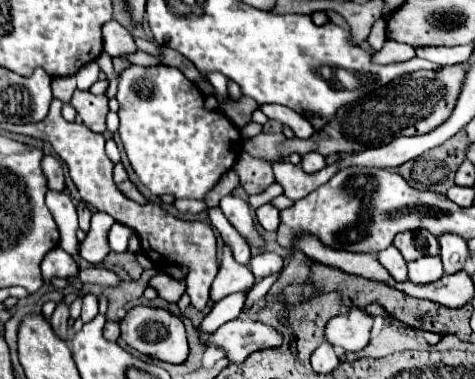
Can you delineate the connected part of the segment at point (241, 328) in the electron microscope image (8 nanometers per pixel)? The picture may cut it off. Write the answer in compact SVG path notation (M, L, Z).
M236 318L220 326L208 342L224 348L230 362L244 362L244 358L256 350L280 348L282 334L262 322L250 318Z

